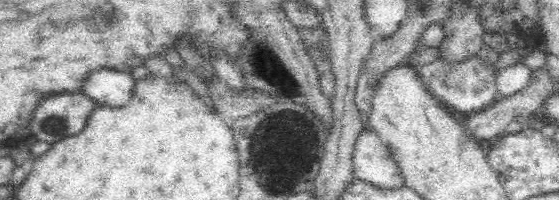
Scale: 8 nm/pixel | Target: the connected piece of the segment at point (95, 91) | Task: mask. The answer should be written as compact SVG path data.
M106 69L93 73L82 92L94 97L103 106L124 108L134 101L136 89L137 80L130 72Z

